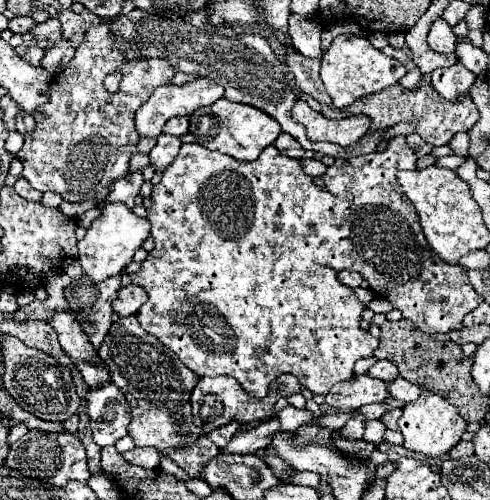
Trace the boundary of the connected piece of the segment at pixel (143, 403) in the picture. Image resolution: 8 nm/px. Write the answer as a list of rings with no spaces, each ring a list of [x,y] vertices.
[[[127,316],[111,324],[99,348],[99,356],[109,368],[111,382],[119,386],[131,406],[133,418],[129,424],[129,436],[135,446],[157,448],[163,454],[171,446],[193,444],[203,430],[193,424],[189,404],[189,396],[199,378],[177,360],[173,350],[155,344],[159,342],[141,328],[137,316]]]

